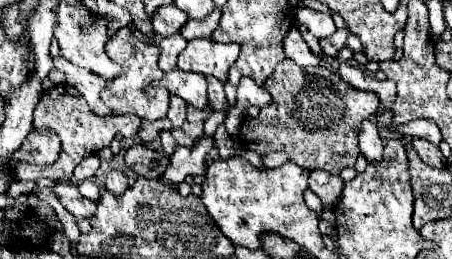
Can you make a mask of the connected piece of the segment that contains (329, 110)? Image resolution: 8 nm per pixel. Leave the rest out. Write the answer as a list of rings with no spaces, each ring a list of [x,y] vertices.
[[[291,59],[281,61],[263,87],[271,91],[273,103],[263,107],[255,119],[245,119],[241,123],[239,139],[245,149],[259,155],[283,151],[289,155],[289,161],[307,171],[323,169],[333,175],[355,165],[359,155],[357,127],[363,119],[379,111],[379,97],[375,93],[351,87],[329,67],[301,69]]]

